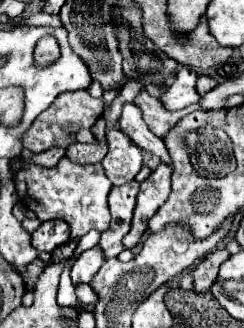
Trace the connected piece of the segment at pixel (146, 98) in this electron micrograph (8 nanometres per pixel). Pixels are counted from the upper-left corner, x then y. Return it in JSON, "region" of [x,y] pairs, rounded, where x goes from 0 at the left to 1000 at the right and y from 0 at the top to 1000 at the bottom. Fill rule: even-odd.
{"region":[[[582,277],[557,308],[549,308],[574,332],[582,332],[582,351],[590,351],[590,369],[598,381],[615,387],[615,399],[648,418],[672,418],[689,405],[689,393],[705,393],[754,351],[787,345],[787,338],[811,338],[820,332],[820,308],[795,314],[795,320],[770,320],[738,338],[680,338],[648,302],[615,296],[607,277]]]}

